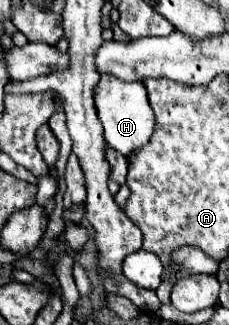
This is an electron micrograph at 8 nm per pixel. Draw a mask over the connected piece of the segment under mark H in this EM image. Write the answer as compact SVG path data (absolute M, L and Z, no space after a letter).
M100 77L100 85L96 89L96 109L104 127L104 141L108 147L116 149L124 157L130 157L136 149L150 143L156 119L148 105L146 89L142 83L124 83L116 77Z

